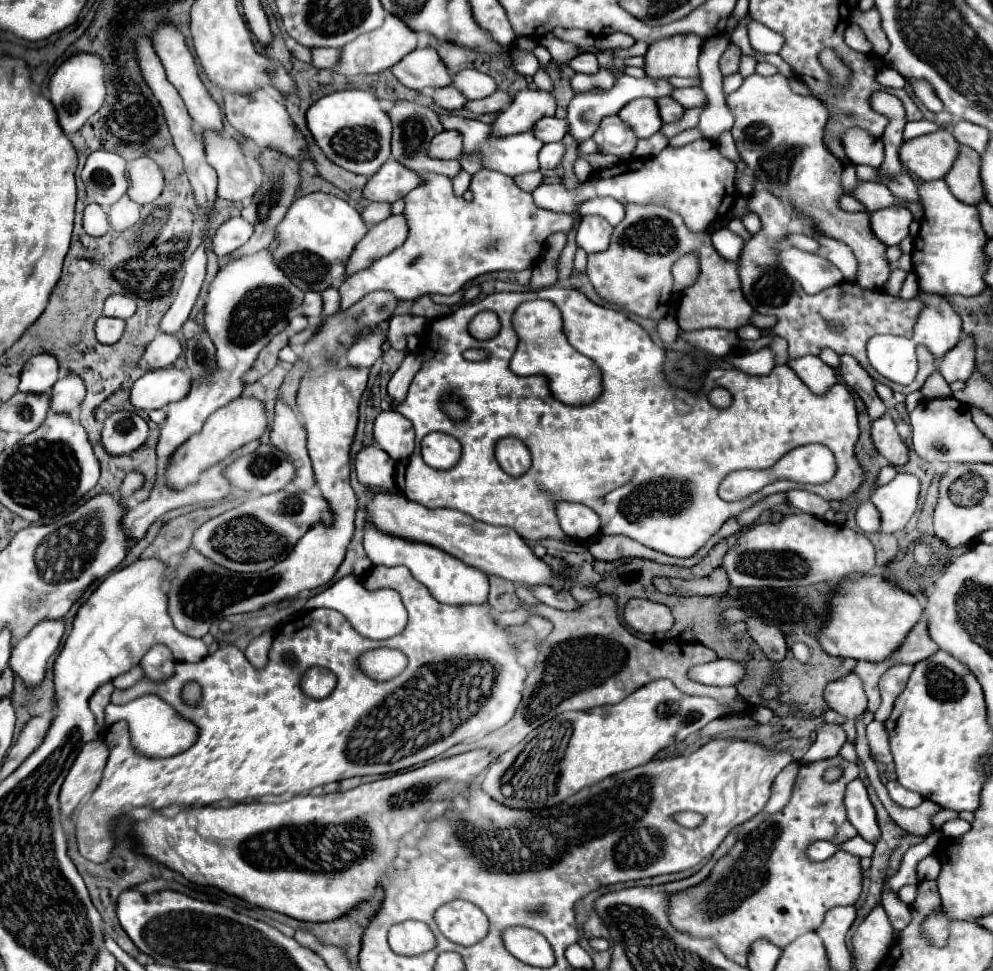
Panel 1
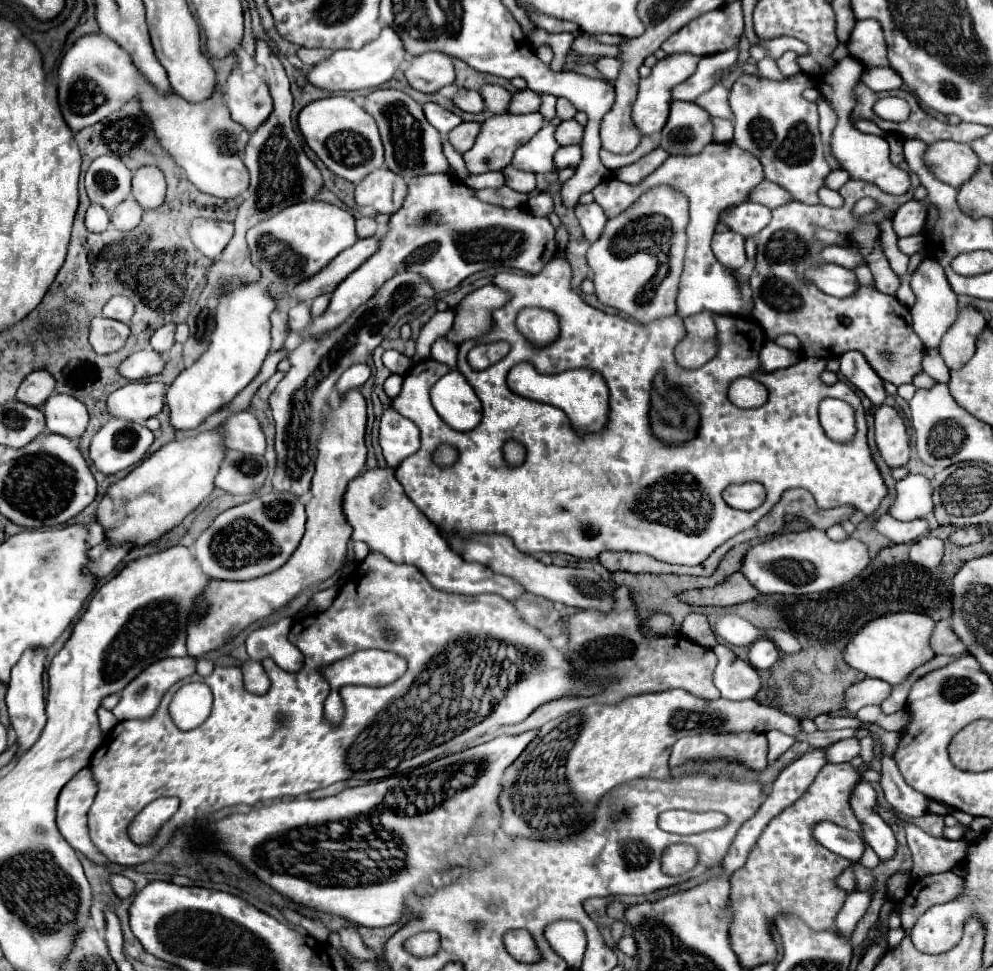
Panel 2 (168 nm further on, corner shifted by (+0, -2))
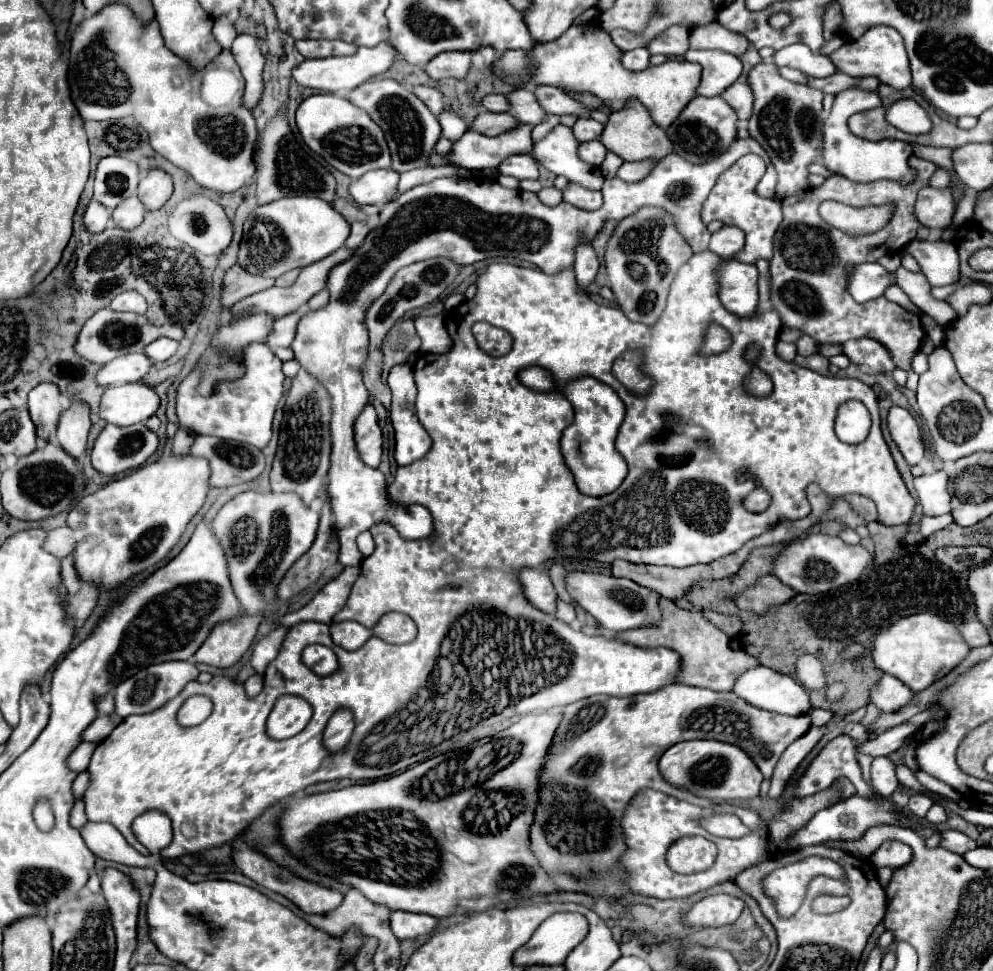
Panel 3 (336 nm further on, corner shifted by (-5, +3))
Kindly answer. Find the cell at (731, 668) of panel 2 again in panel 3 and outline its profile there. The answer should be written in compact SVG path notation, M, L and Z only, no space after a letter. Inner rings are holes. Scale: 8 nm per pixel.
M765 666L743 672L735 680L733 692L757 708L779 714L801 716L811 710L809 692L797 680Z

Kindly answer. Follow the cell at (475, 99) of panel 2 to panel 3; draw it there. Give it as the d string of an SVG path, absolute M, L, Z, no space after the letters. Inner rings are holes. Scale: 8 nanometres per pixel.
M489 94L489 96L485 96L485 100L481 100L481 106L485 110L489 110L489 112L507 112L509 110L509 102L501 94Z

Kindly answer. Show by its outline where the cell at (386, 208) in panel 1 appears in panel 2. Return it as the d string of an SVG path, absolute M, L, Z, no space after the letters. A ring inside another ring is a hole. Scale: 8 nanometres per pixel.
M360 217L356 221L356 235L358 235L358 239L376 235L376 221L374 221L374 217Z

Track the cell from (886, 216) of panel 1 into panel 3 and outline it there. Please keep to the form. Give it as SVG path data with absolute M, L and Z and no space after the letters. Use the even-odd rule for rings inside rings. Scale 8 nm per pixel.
M923 188L917 196L915 204L917 220L921 226L927 228L949 228L953 214L955 214L955 204L949 188L937 190L937 188Z

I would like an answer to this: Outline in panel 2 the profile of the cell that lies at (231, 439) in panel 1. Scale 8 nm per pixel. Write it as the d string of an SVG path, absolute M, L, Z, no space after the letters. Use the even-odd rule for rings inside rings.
M206 431L198 437L170 441L136 465L124 479L110 485L94 513L94 519L104 529L108 545L130 545L132 549L144 547L180 525L186 515L190 515L212 493L220 457L224 457L220 437L216 437L216 431Z

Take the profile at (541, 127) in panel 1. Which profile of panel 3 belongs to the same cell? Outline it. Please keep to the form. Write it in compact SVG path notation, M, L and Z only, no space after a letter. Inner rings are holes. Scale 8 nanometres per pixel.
M579 118L573 126L573 134L577 136L579 142L589 142L589 140L597 140L603 132L603 124L593 120L593 118Z

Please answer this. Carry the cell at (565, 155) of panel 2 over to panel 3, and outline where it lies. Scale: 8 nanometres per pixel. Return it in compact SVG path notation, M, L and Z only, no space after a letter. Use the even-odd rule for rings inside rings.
M599 140L583 142L583 144L579 144L579 150L577 150L577 154L581 156L581 160L587 160L593 166L599 166L603 162L605 152L607 152L607 148Z

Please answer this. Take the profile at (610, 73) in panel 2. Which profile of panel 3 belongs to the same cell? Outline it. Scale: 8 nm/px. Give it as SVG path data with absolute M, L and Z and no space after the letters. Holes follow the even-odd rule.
M637 48L633 52L625 52L621 56L621 64L627 70L643 70L649 66L649 52L645 48Z

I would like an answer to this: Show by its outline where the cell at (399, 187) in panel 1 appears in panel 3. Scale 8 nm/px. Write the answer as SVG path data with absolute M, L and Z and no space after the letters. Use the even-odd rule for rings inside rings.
M373 170L355 180L349 186L349 194L355 198L357 204L375 204L385 206L399 196L397 190L399 174L389 170Z

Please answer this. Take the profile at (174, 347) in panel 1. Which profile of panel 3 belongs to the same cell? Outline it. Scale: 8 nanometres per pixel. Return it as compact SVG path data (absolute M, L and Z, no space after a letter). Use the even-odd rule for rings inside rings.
M129 354L105 364L97 374L97 384L119 386L127 382L139 382L151 370L151 360L143 354Z

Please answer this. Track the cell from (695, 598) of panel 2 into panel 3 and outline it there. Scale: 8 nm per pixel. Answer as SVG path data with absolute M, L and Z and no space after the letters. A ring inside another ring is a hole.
M767 574L761 576L761 580L757 584L753 584L753 588L745 588L745 592L741 592L741 596L737 596L735 604L741 610L751 610L757 614L763 614L767 610L767 606L771 604L783 604L793 596L793 590L785 584L781 584L775 576Z

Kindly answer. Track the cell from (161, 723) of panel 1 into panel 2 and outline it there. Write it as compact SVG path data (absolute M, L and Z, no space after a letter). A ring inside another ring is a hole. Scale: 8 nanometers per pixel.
M182 657L182 659L164 659L164 661L156 661L154 665L150 665L148 669L144 669L136 679L132 679L128 683L128 687L120 693L120 701L118 705L112 709L114 717L118 721L126 721L126 719L144 719L144 717L150 717L158 705L160 705L160 699L162 695L180 679L192 675L196 671L196 659L192 657Z

